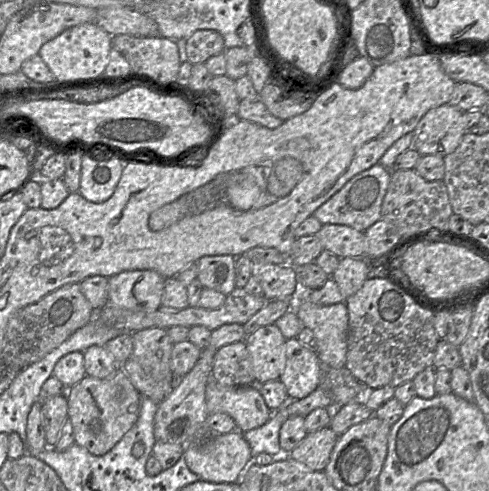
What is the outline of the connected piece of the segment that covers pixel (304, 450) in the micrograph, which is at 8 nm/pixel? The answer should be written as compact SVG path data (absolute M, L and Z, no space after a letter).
M330 426L308 433L288 456L314 471L324 471L339 435Z

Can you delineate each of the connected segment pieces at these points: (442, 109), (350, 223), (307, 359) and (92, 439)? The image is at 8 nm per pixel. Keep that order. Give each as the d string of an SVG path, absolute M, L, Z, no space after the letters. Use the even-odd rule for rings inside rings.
M450 104L430 109L413 131L413 147L422 155L445 157L454 152L466 133L465 112Z
M375 164L350 179L328 201L313 213L322 225L343 225L365 232L374 223L382 219L382 203L391 180L391 171Z
M297 338L285 342L285 366L279 378L289 399L301 400L315 391L321 381L321 362L317 353Z
M122 367L109 377L97 379L86 375L80 382L67 389L68 417L71 420L75 443L86 448L91 454L102 456L109 452L138 420L142 395L133 386ZM122 386L126 398L117 401L113 387Z

